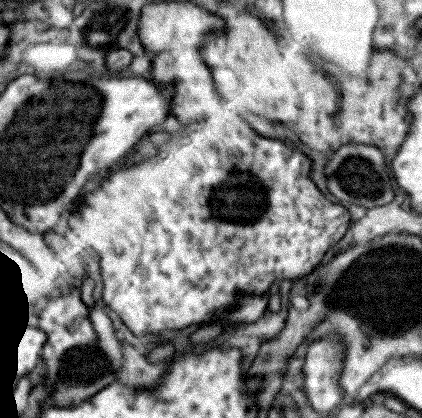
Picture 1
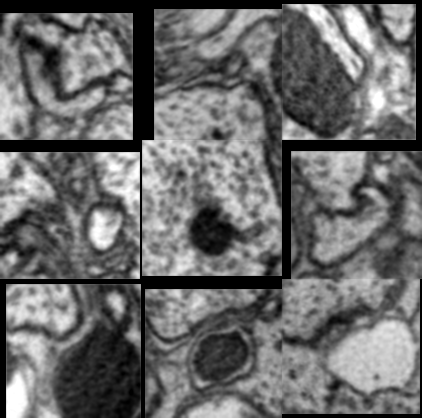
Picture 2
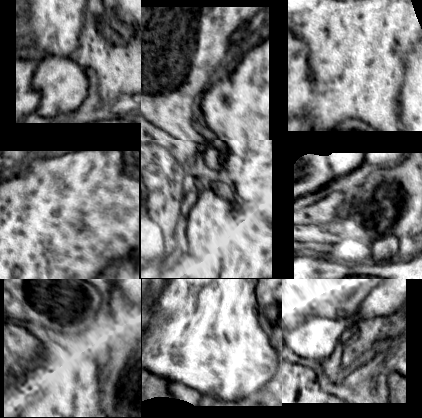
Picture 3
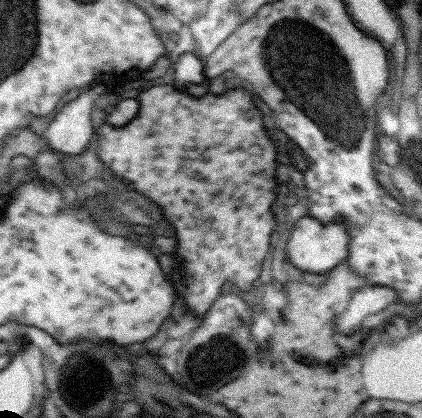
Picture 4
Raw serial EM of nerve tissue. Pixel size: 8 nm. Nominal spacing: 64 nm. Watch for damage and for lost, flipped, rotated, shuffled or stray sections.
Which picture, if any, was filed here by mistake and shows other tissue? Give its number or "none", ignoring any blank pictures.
none

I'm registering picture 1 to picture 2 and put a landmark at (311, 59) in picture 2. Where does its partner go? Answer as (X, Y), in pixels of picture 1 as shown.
(24, 142)

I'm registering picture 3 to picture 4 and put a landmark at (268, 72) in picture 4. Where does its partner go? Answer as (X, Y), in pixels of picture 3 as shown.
(179, 84)

